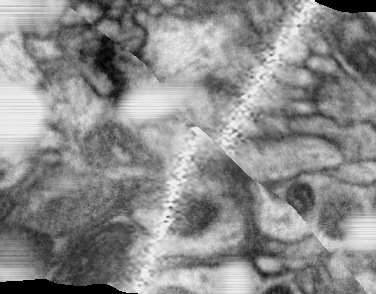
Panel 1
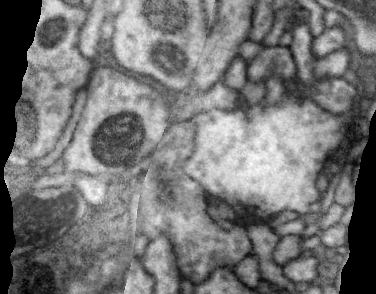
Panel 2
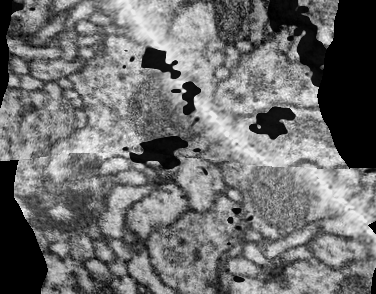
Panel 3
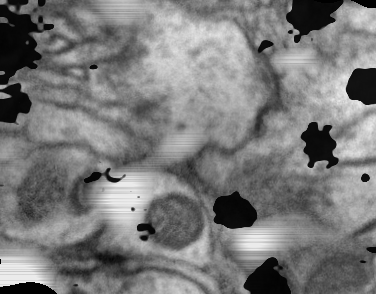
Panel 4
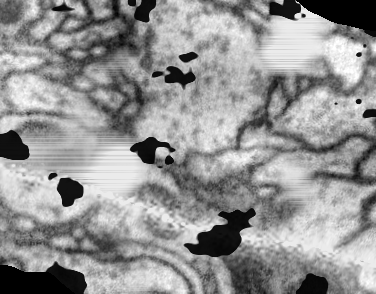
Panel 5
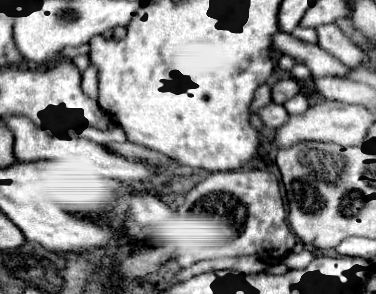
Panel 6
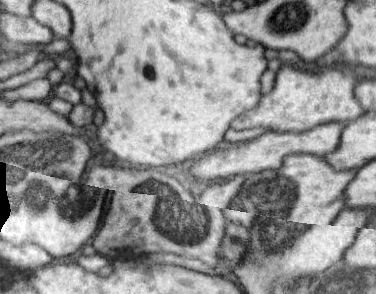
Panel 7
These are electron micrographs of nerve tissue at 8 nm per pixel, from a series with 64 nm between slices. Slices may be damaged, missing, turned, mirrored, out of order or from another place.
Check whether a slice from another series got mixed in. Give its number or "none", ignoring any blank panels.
3

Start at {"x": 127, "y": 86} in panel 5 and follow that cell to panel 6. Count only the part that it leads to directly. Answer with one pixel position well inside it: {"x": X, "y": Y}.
{"x": 262, "y": 97}

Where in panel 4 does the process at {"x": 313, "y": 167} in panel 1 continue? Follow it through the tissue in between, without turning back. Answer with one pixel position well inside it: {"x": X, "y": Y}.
{"x": 45, "y": 124}

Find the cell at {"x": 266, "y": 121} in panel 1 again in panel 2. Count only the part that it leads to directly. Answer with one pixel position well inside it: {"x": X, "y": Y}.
{"x": 248, "y": 50}

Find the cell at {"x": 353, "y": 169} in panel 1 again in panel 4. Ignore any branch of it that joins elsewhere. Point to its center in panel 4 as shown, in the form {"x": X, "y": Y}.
{"x": 1, "y": 148}

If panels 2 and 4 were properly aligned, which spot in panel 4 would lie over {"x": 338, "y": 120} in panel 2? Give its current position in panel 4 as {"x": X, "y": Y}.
{"x": 156, "y": 15}

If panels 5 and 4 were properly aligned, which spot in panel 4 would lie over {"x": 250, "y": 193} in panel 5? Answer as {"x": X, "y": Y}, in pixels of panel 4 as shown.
{"x": 267, "y": 188}

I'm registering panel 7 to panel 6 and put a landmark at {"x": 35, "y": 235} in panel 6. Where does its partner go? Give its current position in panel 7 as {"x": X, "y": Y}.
{"x": 341, "y": 245}

